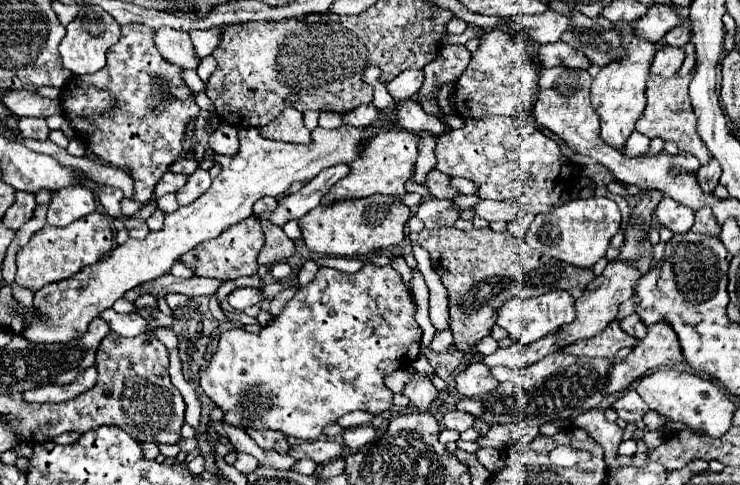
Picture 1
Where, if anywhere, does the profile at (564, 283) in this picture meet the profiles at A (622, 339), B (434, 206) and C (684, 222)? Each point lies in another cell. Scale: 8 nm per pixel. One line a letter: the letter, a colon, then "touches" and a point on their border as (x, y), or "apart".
A: apart
B: touches (439, 228)
C: apart

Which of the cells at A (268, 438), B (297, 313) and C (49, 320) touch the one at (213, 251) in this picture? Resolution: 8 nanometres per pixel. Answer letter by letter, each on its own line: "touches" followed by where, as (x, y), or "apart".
A: apart
B: apart
C: touches (215, 237)

